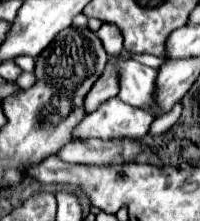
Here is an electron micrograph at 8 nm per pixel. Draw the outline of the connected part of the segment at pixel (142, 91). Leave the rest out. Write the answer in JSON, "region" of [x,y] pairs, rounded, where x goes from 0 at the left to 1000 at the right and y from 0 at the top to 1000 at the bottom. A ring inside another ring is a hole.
{"region":[[[645,262],[585,290],[585,335],[595,335],[595,425],[585,434],[645,480],[745,498],[765,462],[765,416],[775,416],[785,317],[715,299],[675,281],[665,262]]]}

